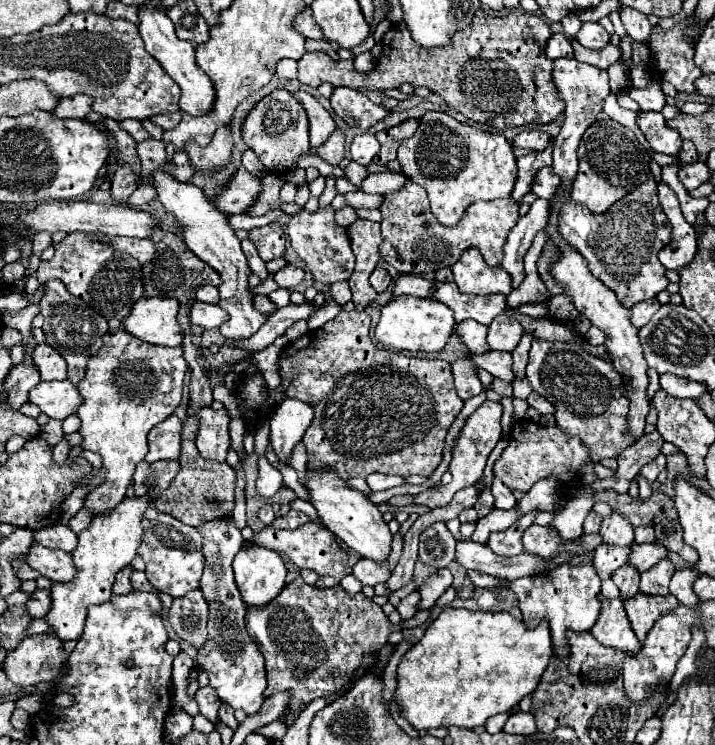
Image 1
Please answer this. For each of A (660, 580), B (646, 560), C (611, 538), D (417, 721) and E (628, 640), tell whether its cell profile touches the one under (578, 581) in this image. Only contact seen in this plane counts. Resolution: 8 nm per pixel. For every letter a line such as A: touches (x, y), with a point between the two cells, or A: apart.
A: apart
B: apart
C: apart
D: touches (537, 626)
E: touches (599, 612)

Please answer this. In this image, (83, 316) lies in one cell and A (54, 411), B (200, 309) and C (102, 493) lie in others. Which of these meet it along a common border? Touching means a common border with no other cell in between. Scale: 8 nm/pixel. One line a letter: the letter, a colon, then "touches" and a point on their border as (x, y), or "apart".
A: touches (71, 382)
B: apart
C: touches (93, 357)

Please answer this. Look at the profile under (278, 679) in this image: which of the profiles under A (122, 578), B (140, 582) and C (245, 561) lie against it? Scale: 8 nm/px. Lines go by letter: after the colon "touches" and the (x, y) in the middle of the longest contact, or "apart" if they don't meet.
A: apart
B: apart
C: touches (269, 601)

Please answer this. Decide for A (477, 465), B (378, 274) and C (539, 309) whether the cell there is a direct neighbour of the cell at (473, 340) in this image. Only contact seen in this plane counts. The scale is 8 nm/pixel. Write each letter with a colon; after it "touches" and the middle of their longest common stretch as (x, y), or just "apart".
A: apart
B: apart
C: apart

